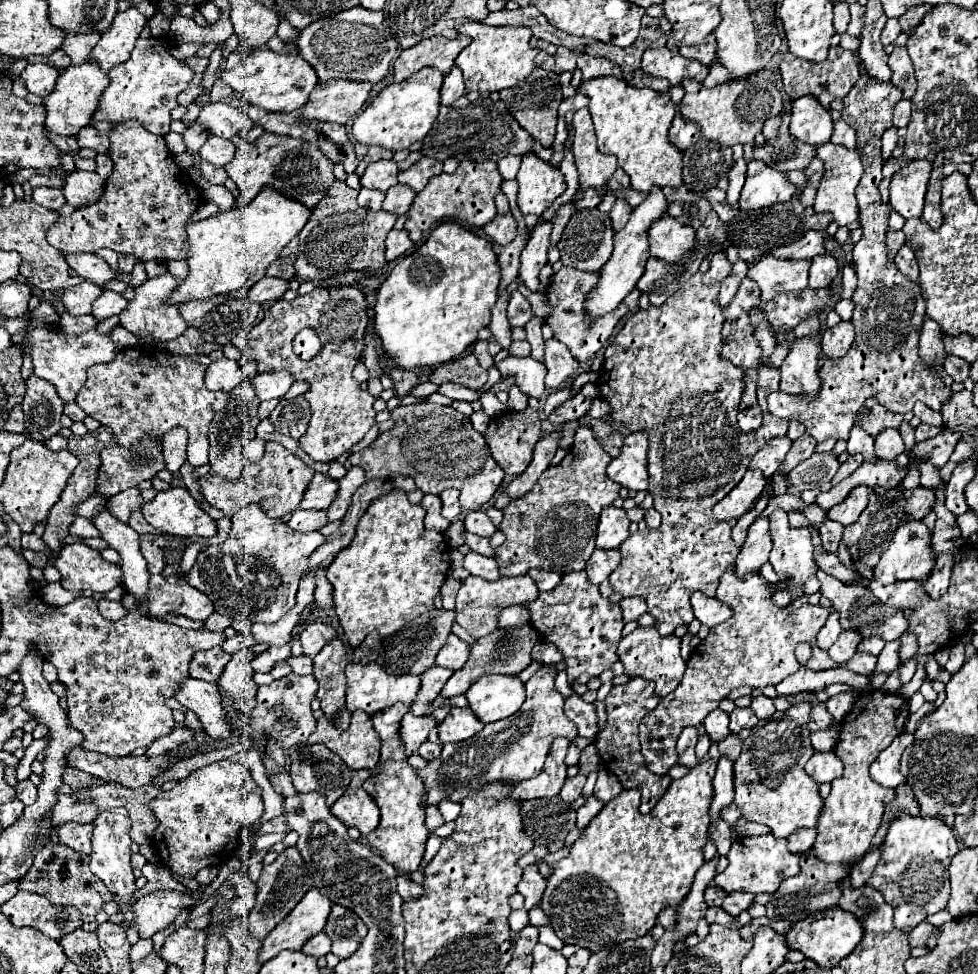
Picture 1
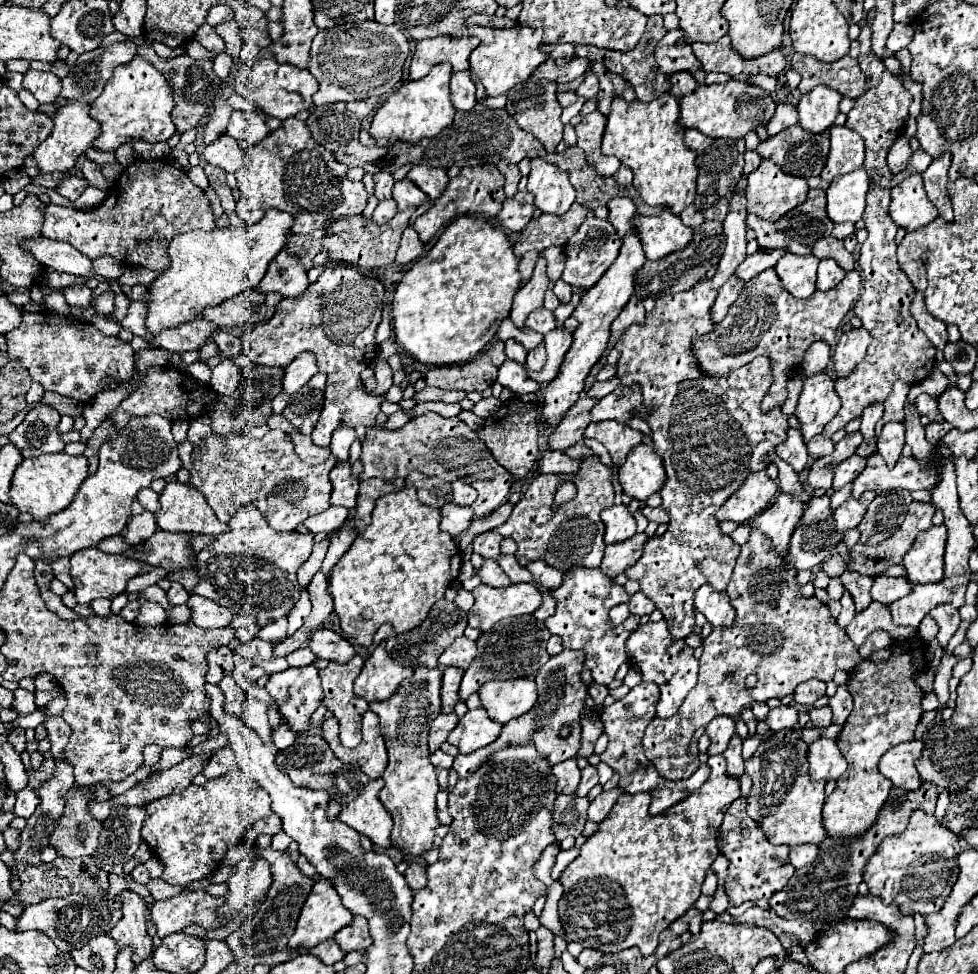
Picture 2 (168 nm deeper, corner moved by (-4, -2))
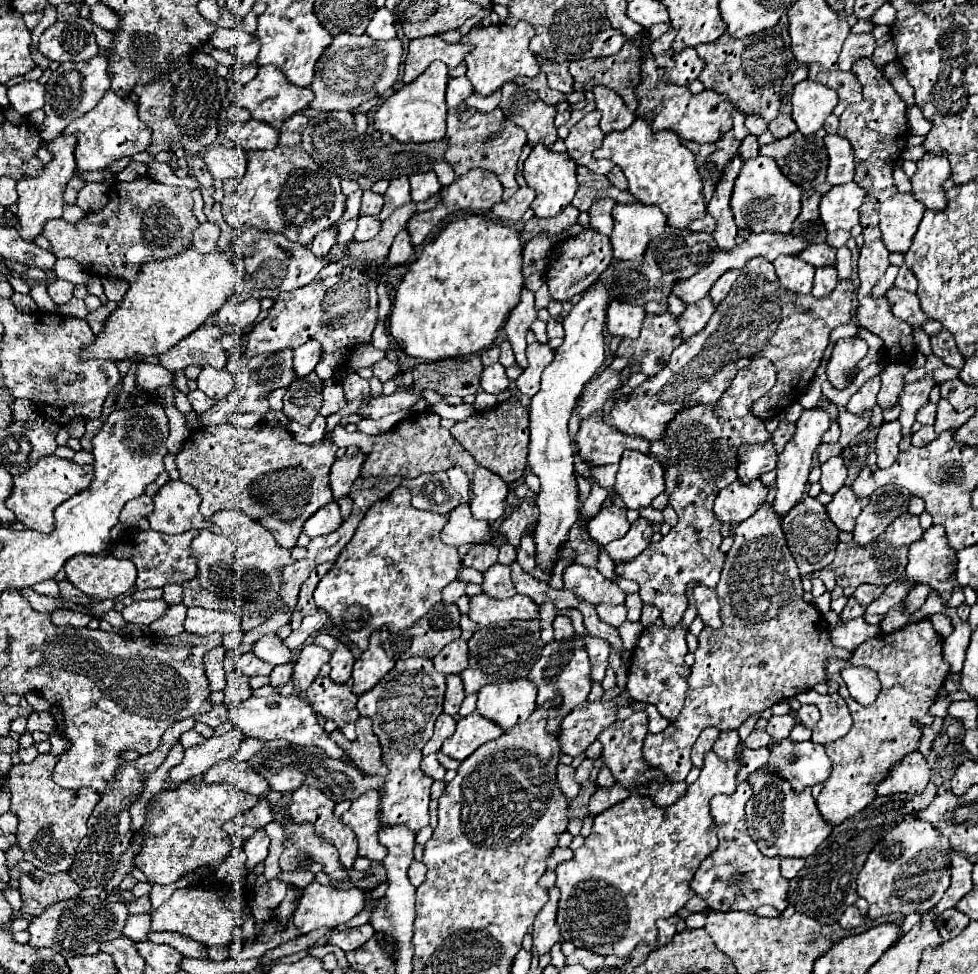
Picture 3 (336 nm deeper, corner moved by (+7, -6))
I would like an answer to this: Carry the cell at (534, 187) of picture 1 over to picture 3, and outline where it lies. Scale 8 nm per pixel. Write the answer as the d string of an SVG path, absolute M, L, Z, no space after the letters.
M537 144L529 158L523 164L523 178L529 188L535 190L535 200L531 202L531 210L535 212L537 218L551 218L563 212L565 206L569 206L571 198L575 196L577 190L577 180L575 180L575 164L567 154L557 154L545 148L543 144Z

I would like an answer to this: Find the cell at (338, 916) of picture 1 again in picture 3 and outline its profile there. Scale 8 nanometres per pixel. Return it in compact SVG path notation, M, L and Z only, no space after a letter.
M363 924L363 926L357 926L357 928L347 928L347 930L335 932L335 934L329 938L329 944L335 944L335 946L339 946L343 952L349 952L349 950L361 948L373 934L375 934L373 926L371 926L371 924Z

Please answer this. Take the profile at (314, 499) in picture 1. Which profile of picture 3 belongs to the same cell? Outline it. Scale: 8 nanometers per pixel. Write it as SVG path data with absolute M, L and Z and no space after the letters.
M355 454L355 456L343 456L337 458L331 466L331 474L329 474L329 484L333 490L333 498L335 502L339 502L341 498L349 496L351 484L353 480L359 476L359 468L363 462L363 454Z

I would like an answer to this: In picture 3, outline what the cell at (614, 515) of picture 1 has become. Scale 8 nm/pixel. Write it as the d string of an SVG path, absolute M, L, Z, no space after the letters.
M605 506L601 512L591 518L589 522L589 536L599 544L609 544L611 540L617 540L619 536L627 534L627 528L631 524L625 518L625 510L617 506Z

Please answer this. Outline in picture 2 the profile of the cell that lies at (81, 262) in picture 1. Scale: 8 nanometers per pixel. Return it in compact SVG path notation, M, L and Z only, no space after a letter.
M38 236L22 242L22 248L42 266L48 266L56 272L68 272L74 276L88 276L92 272L92 262L66 242L54 242L50 238Z

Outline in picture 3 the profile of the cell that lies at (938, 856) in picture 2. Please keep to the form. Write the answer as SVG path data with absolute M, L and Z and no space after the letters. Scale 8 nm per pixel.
M907 816L903 822L891 828L891 832L887 832L879 844L875 844L857 876L857 894L869 902L867 916L875 920L891 912L929 912L949 888L949 862L951 846L947 836L915 816Z

